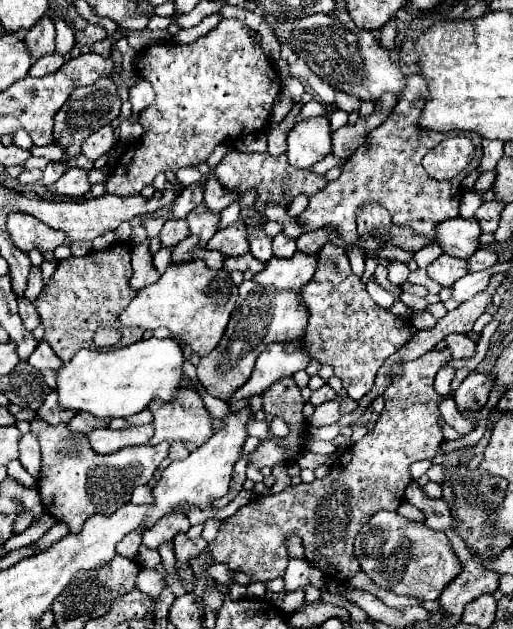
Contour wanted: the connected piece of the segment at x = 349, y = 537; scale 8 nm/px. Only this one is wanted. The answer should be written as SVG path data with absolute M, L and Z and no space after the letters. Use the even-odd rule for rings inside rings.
M431 351L415 361L407 363L395 363L391 367L391 385L387 387L385 395L385 407L375 421L373 431L369 431L363 439L353 443L337 463L333 463L331 471L323 479L315 479L313 483L305 485L299 483L297 487L289 485L277 495L257 495L253 497L245 507L241 507L233 517L221 521L221 529L213 543L209 543L207 551L213 553L213 563L225 563L233 571L241 571L249 575L253 581L271 581L277 577L283 577L289 555L287 555L287 539L291 535L299 535L303 539L303 547L307 551L307 561L321 569L327 577L337 581L347 581L353 577L361 567L357 559L353 557L353 539L357 531L371 519L373 513L379 509L391 509L395 511L403 503L405 487L409 485L409 465L419 459L433 459L437 455L437 449L443 441L443 433L437 427L439 409L437 403L441 395L435 393L433 381L435 373L451 359L451 351Z

